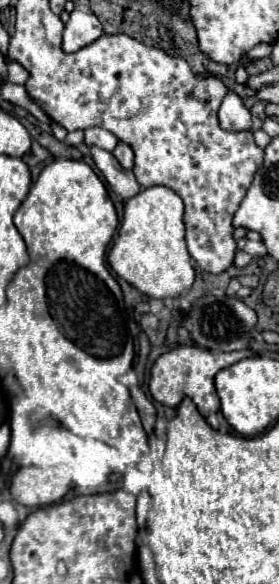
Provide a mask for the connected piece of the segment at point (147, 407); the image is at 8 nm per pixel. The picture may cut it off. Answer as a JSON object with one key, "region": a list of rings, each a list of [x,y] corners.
{"region":[[[131,387],[131,397],[133,397],[133,403],[135,403],[135,407],[137,407],[139,415],[141,415],[145,431],[153,433],[155,431],[155,421],[157,421],[155,405],[147,399],[147,395],[139,387]]]}

